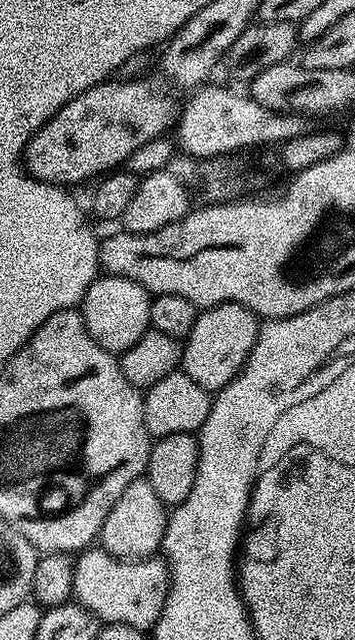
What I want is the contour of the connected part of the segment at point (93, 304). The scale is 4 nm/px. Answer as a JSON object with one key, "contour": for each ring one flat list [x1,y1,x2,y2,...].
{"contour":[[101,274,89,283,79,311,91,338,95,338,95,342,99,342,103,350,120,354,131,350,131,346,135,346,135,342,139,342,139,338,143,338,143,334,150,331,150,299,151,294,139,282,122,276]]}

